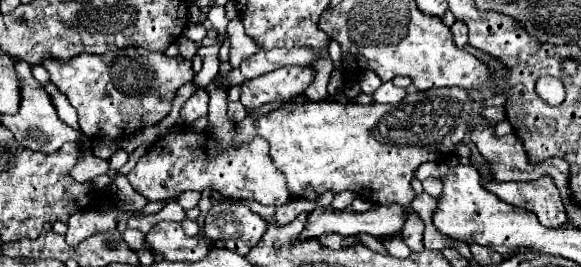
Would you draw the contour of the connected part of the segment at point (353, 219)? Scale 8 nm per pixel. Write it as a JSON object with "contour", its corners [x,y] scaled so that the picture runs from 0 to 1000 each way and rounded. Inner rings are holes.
{"contour":[[[647,764],[640,794],[616,801],[606,779],[596,787],[571,787],[571,779],[544,779],[530,801],[527,854],[516,869],[509,899],[537,899],[554,876],[582,869],[592,884],[602,876],[640,876],[657,884],[668,869],[682,869],[682,854],[692,861],[695,846],[695,794],[685,779],[661,779]]]}

